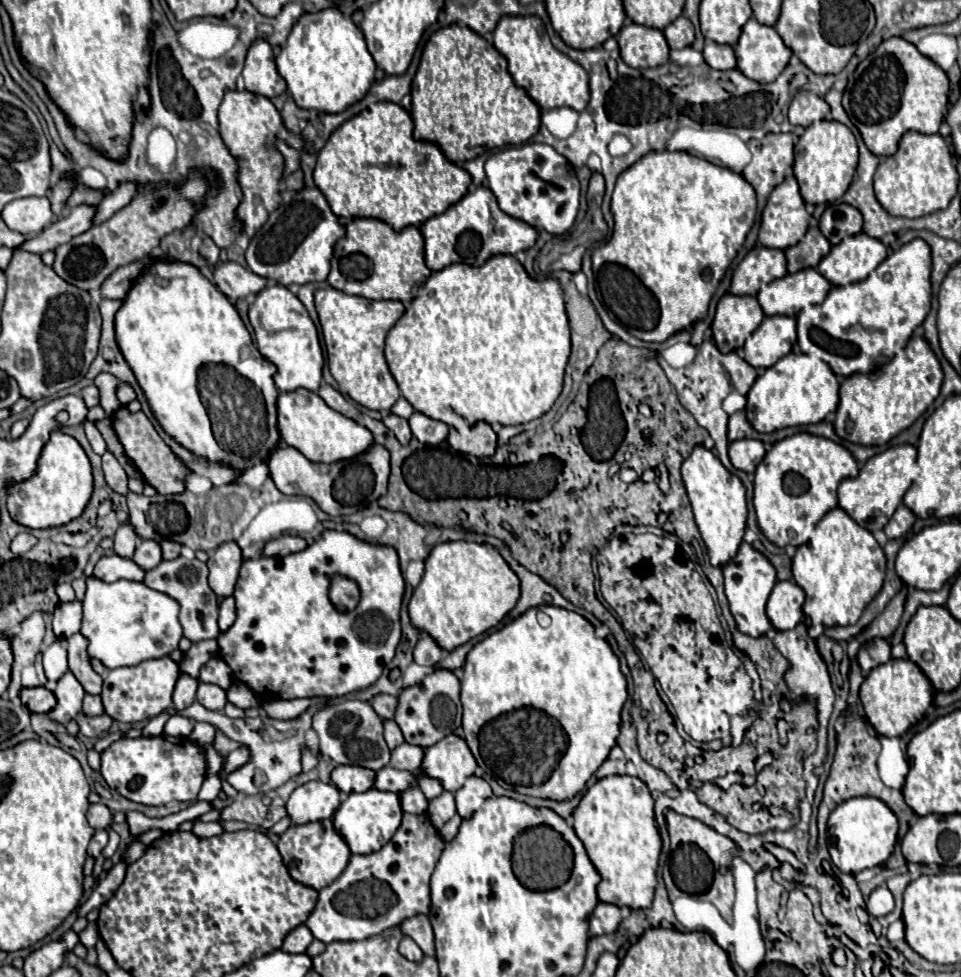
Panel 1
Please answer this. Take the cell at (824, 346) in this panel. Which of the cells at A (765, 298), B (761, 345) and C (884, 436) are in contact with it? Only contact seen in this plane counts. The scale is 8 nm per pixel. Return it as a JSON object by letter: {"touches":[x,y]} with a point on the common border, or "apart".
{"A":{"touches":[824,298]},"B":{"touches":[796,331]},"C":{"touches":[881,365]}}

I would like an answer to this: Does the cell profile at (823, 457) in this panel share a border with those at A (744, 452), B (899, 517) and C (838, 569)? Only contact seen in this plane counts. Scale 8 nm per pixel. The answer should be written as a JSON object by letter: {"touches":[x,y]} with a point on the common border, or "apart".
{"A":{"touches":[760,462]},"B":"apart","C":{"touches":[817,525]}}

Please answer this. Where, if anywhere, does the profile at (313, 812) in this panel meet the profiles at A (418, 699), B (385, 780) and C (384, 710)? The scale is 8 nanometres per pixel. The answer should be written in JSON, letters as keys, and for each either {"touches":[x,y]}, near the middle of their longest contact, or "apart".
{"A":"apart","B":"apart","C":"apart"}

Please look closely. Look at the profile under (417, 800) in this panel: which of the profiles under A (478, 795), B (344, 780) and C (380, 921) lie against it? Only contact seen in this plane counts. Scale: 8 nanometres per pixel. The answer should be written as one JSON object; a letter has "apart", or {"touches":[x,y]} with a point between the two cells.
{"A":"apart","B":"apart","C":{"touches":[414,813]}}

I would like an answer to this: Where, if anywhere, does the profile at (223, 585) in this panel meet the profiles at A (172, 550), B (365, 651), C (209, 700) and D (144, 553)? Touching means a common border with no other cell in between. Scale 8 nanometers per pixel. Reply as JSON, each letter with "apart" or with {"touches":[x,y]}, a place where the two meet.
{"A":"apart","B":{"touches":[237,578]},"C":"apart","D":"apart"}

